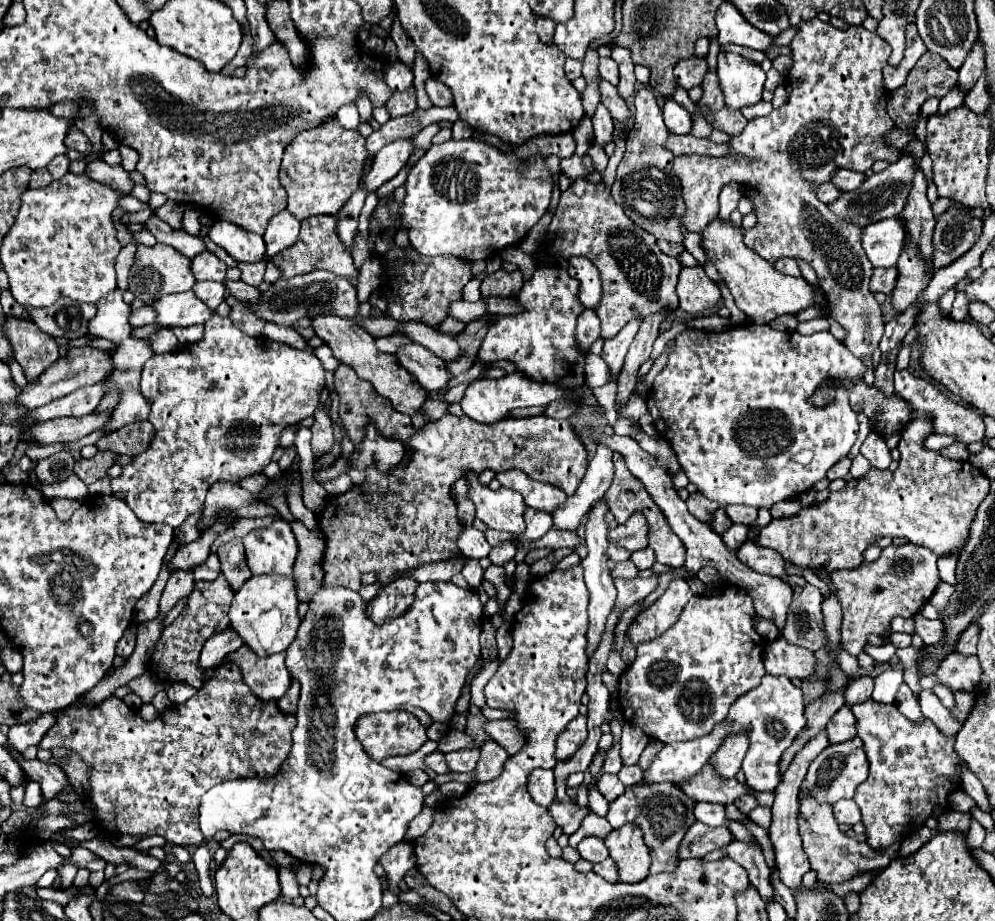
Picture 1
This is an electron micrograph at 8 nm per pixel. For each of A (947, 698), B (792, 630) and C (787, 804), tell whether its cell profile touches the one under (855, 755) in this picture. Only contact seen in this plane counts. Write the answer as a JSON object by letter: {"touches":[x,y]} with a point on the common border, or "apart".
{"A":"apart","B":"apart","C":{"touches":[809,766]}}

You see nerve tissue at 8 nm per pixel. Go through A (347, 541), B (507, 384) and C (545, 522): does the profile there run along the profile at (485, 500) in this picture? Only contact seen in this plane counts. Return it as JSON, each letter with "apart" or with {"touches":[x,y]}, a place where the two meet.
{"A":{"touches":[470,471]},"B":"apart","C":{"touches":[524,522]}}

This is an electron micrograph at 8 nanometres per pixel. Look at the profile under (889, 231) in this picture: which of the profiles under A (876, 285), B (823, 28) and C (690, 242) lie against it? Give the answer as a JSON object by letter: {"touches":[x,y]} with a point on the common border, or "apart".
{"A":{"touches":[884,267]},"B":{"touches":[863,250]},"C":"apart"}

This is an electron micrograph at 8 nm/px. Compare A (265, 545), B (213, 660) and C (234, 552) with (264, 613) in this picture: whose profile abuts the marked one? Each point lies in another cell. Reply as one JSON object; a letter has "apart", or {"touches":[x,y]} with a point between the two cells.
{"A":{"touches":[272,573]},"B":{"touches":[237,633]},"C":{"touches":[243,584]}}

